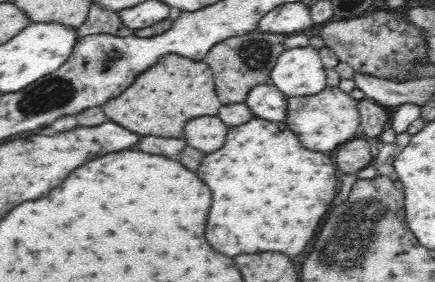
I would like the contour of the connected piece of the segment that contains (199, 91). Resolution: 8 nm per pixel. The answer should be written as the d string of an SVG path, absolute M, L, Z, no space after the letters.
M170 54L164 60L164 64L154 66L152 72L146 72L136 82L136 86L128 88L114 100L108 100L102 108L106 116L114 118L118 124L130 128L132 132L160 134L164 138L180 138L178 134L184 132L184 126L188 120L204 114L208 116L218 114L222 104L214 88L216 88L214 76L204 61L192 62L188 58L180 58L180 55Z

